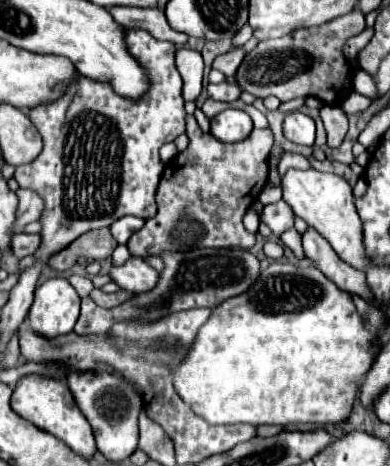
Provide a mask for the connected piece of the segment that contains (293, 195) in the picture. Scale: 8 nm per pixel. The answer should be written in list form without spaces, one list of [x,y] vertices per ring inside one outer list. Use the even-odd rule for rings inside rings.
[[[288,170],[282,178],[284,200],[292,206],[294,214],[308,222],[322,238],[328,240],[332,250],[338,254],[342,262],[354,266],[358,270],[366,270],[370,262],[366,262],[366,250],[362,250],[362,222],[358,218],[352,188],[348,182],[336,174],[322,174],[318,170]]]

